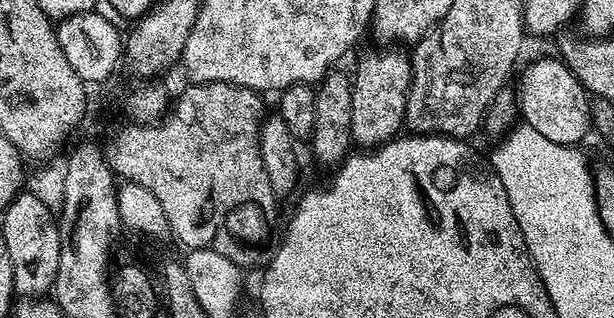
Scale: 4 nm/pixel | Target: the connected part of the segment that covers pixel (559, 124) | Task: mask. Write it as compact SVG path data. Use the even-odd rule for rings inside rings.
M552 55L533 62L521 73L518 74L517 113L522 124L533 127L539 134L545 135L545 139L553 139L553 143L578 146L579 140L593 129L592 98L570 67L558 56Z

